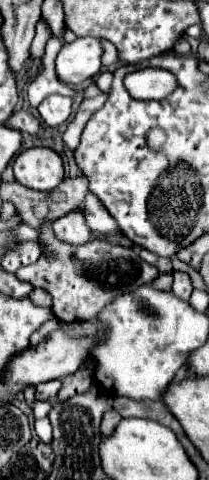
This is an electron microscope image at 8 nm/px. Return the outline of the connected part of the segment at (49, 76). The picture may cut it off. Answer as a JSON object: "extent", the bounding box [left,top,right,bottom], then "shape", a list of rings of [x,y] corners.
{"extent":[27,37,77,107],"shape":[[[51,37],[51,41],[47,41],[47,47],[45,47],[45,55],[41,59],[41,65],[43,65],[43,71],[41,75],[37,75],[29,87],[27,87],[27,95],[29,95],[29,103],[31,107],[39,107],[39,103],[49,97],[51,93],[61,93],[61,95],[69,95],[73,97],[77,91],[71,89],[69,85],[61,83],[57,73],[55,73],[55,57],[59,53],[59,49],[63,47],[63,39],[57,41]]]}

